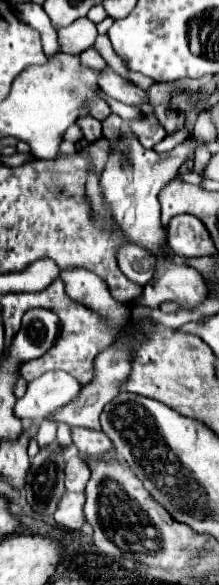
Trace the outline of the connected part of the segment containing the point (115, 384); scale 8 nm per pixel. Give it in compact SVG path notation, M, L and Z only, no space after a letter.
M106 349L104 353L100 353L100 357L96 357L96 375L92 379L92 383L88 383L80 393L78 397L64 405L60 411L52 413L50 417L56 421L56 423L66 423L66 425L80 425L80 427L90 427L90 429L100 429L100 423L98 423L98 415L102 413L104 405L108 401L112 401L120 391L120 381L124 381L124 377L128 377L128 349Z

